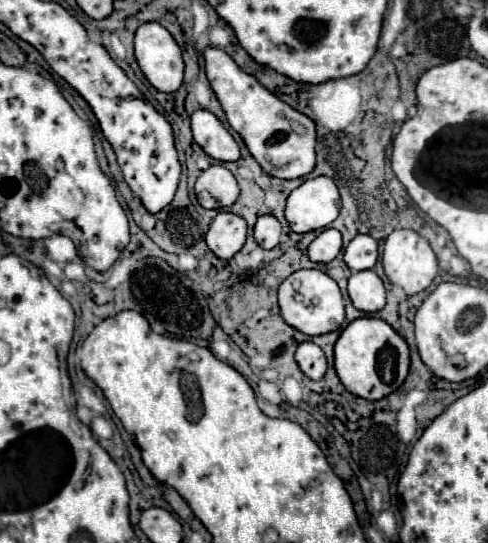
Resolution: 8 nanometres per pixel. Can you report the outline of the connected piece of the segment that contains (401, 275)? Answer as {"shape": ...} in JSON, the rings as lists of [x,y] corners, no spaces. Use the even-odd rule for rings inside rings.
{"shape":[[[394,229],[386,243],[384,243],[384,253],[382,253],[382,265],[384,273],[390,279],[392,285],[402,287],[406,295],[418,295],[424,289],[430,287],[434,277],[438,275],[438,263],[432,247],[428,245],[426,239],[422,239],[416,231],[412,229]]]}

